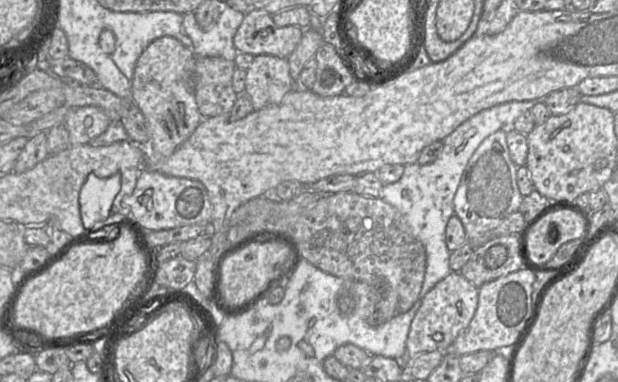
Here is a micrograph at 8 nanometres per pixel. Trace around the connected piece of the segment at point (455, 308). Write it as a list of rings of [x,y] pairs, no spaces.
[[[450,272],[423,298],[416,312],[406,341],[406,354],[411,359],[422,353],[449,351],[458,334],[472,320],[478,306],[478,288],[460,272]]]

